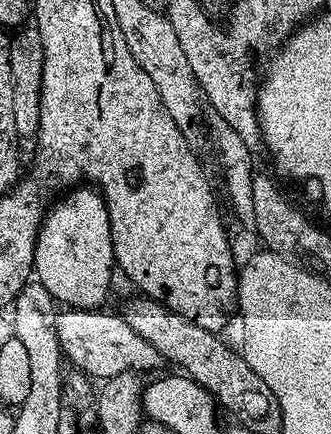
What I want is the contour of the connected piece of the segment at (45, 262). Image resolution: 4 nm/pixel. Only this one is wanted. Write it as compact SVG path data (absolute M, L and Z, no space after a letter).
M96 189L73 190L66 198L61 198L53 207L48 207L41 220L41 231L37 233L37 243L33 253L33 274L43 289L50 294L54 303L74 310L96 310L109 294L109 285L115 275L113 245L111 244L111 224L105 207L104 197Z

